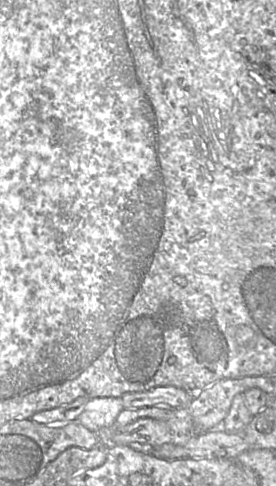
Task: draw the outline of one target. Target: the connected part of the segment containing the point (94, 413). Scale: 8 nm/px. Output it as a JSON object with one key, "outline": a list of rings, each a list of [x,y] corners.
{"outline":[[[98,397],[90,399],[77,421],[89,430],[100,433],[114,425],[124,409],[121,397]]]}

